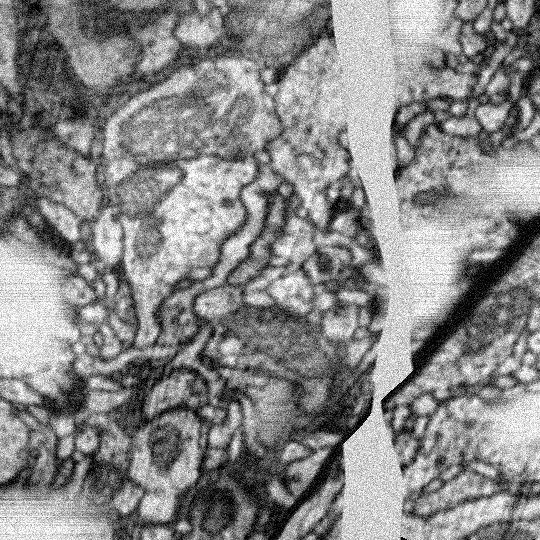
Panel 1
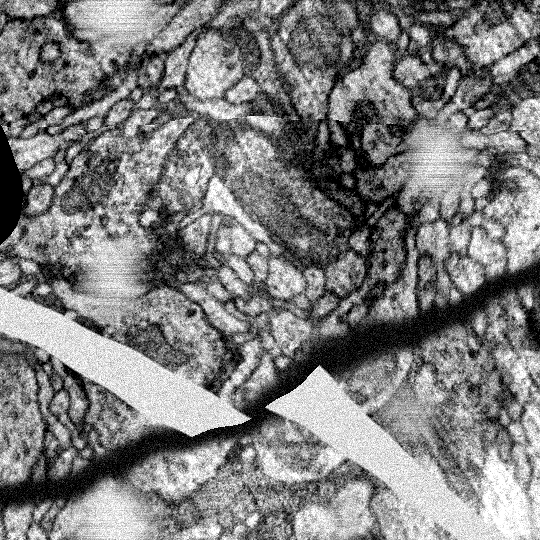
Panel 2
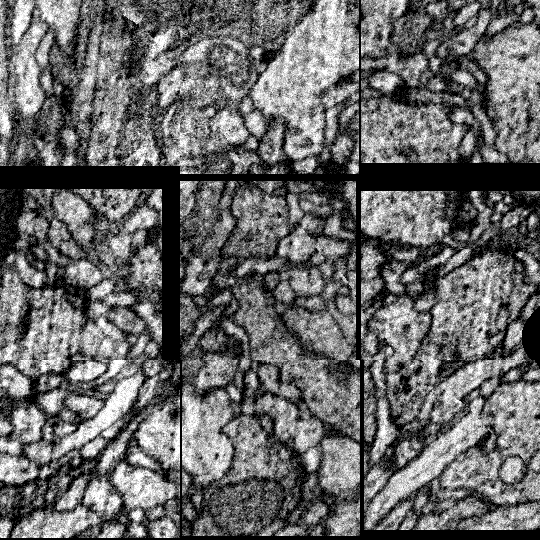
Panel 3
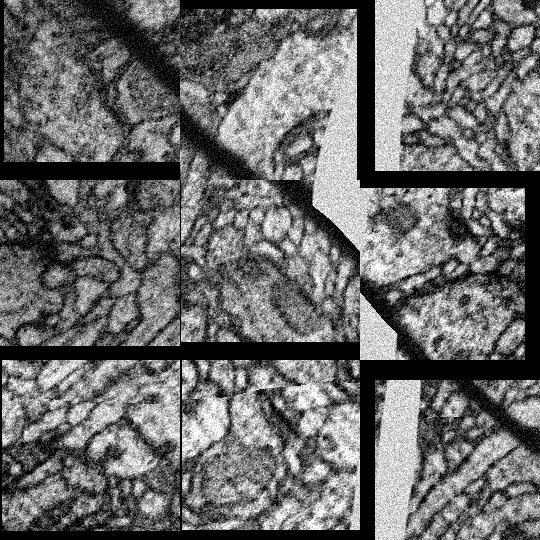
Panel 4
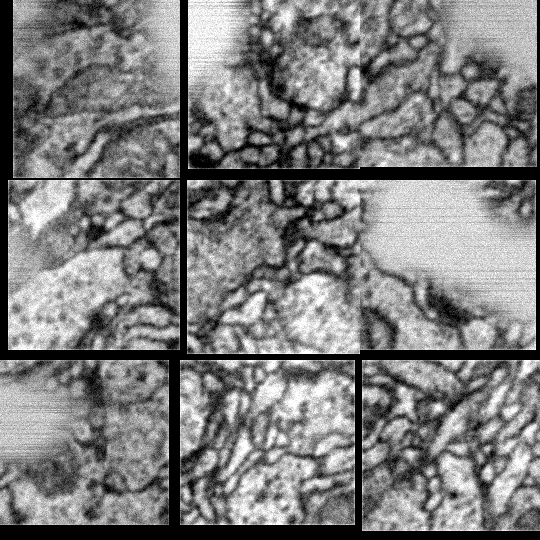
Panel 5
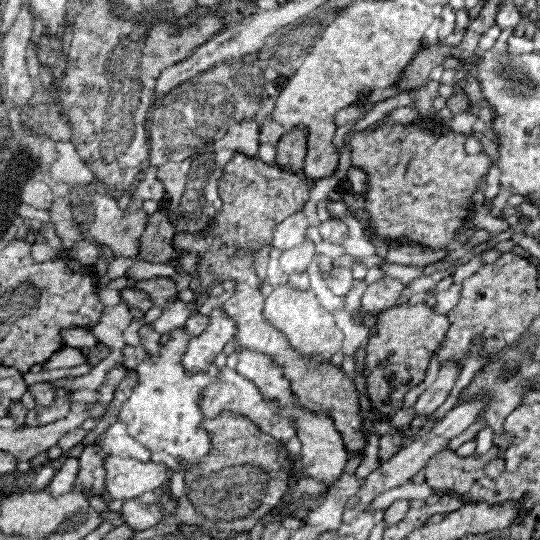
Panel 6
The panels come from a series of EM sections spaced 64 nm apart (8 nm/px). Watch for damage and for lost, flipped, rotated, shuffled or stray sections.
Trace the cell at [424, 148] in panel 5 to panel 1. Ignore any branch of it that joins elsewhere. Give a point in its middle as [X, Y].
[164, 457]

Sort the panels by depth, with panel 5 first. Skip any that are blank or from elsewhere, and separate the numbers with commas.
5, 6, 3, 4, 2, 1

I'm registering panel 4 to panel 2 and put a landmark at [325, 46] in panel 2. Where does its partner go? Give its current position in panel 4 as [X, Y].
[227, 478]

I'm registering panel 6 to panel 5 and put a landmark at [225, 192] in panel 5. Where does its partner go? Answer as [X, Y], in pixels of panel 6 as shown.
[187, 215]

